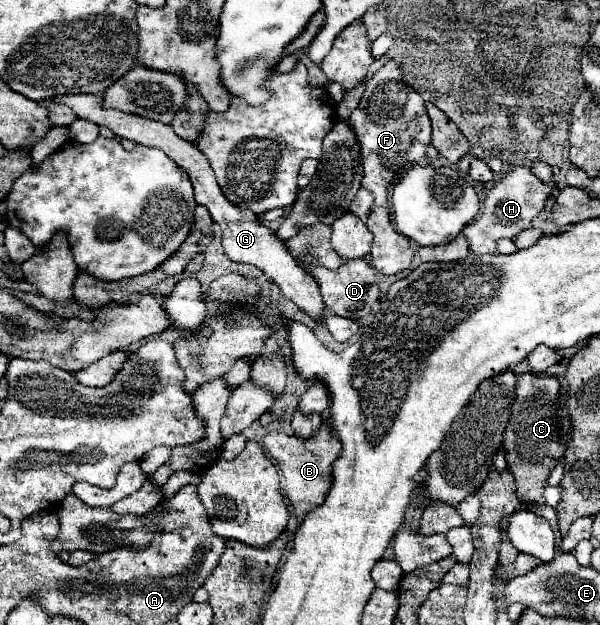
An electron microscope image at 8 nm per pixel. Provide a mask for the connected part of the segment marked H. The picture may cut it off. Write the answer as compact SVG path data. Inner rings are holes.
M513 167L503 181L499 181L497 185L493 185L483 201L483 209L477 215L477 219L473 223L469 223L469 227L465 227L463 235L469 241L469 249L473 255L481 257L481 255L495 255L497 253L497 241L507 237L513 239L515 235L519 235L523 229L531 227L531 221L543 211L547 197L555 191L553 183L543 183L537 175L533 175L531 169L527 167Z

